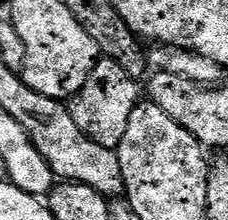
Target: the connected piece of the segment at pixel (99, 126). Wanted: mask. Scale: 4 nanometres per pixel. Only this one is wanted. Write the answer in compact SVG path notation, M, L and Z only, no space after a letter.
M105 57L99 58L92 69L88 81L69 100L68 106L76 125L88 137L92 137L100 145L117 149L124 133L128 133L128 121L140 102L140 83L133 79L116 61Z

